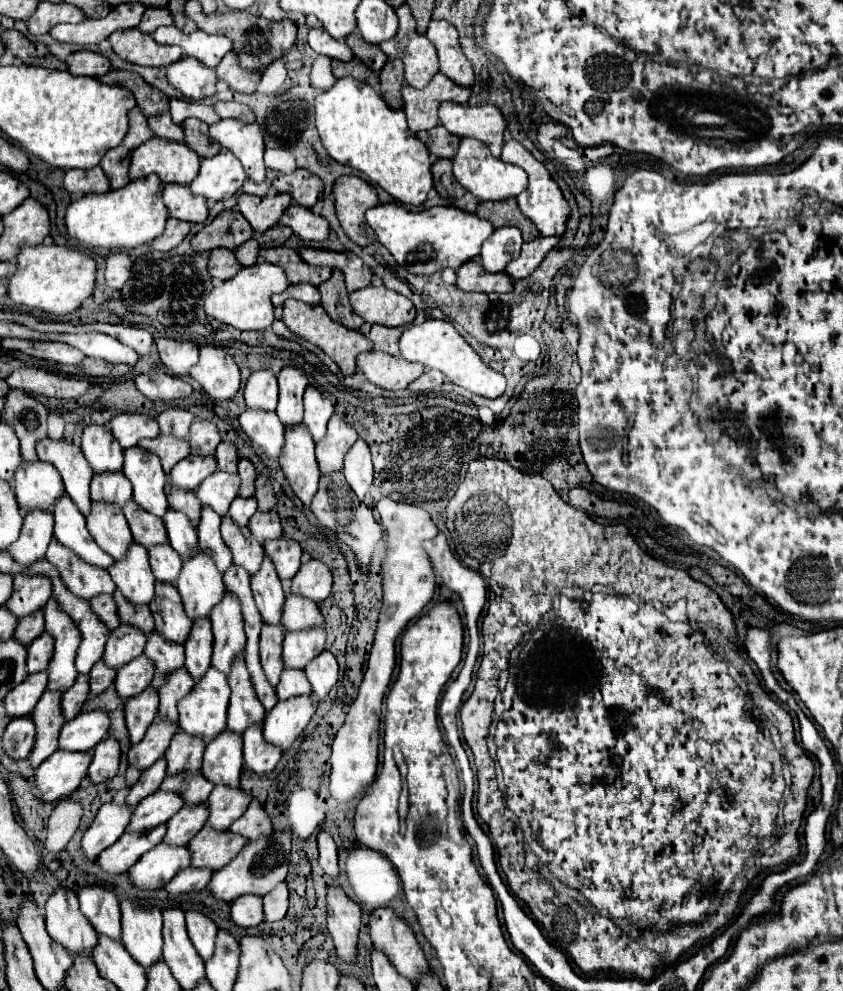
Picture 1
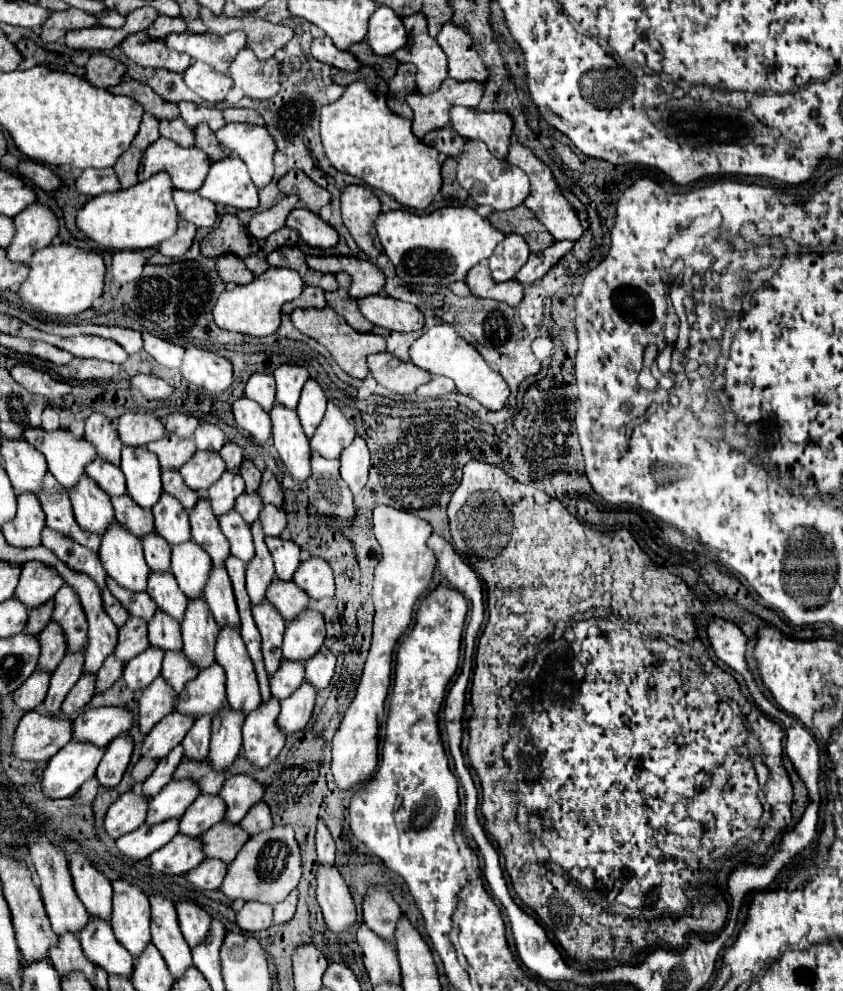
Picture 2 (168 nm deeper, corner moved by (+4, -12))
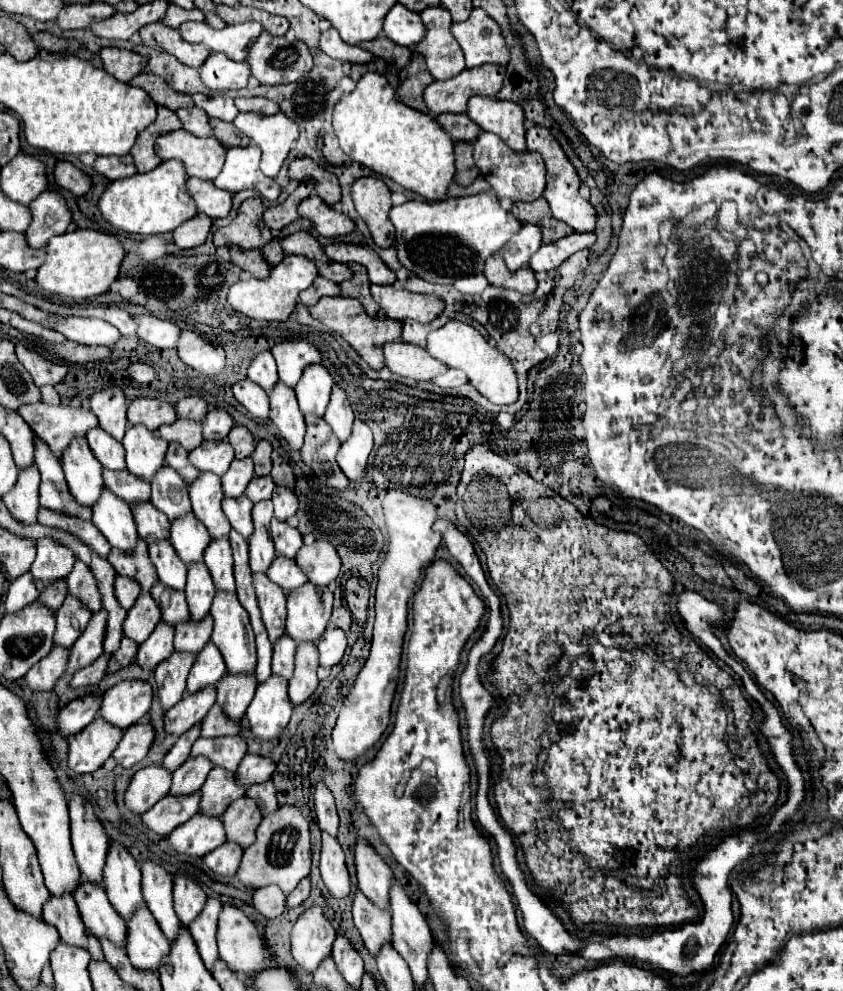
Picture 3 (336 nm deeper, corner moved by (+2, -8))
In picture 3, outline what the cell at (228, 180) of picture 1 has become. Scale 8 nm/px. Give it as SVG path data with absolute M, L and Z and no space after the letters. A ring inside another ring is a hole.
M250 144L246 148L228 148L226 164L220 172L220 176L214 180L214 184L222 190L240 192L240 190L254 190L264 200L276 200L282 192L280 184L274 182L274 178L266 176L260 170L260 152L258 146Z

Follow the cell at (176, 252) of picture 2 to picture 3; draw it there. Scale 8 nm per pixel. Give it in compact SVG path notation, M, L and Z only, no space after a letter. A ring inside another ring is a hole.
M194 216L192 220L184 222L182 226L178 226L174 230L174 242L180 246L180 248L194 248L194 246L200 246L204 244L208 232L210 232L210 226L212 226L212 218L210 216Z

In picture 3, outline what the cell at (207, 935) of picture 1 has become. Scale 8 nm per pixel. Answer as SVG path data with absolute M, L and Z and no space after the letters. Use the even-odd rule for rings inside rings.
M186 876L174 878L174 910L182 924L190 924L204 908L206 894L194 880Z

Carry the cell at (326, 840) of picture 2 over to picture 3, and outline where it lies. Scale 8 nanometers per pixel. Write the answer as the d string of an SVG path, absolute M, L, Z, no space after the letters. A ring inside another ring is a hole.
M324 782L316 784L314 804L316 804L314 812L316 812L318 826L322 828L322 832L328 832L328 834L336 836L336 832L338 832L338 814L336 814L332 792L324 786Z

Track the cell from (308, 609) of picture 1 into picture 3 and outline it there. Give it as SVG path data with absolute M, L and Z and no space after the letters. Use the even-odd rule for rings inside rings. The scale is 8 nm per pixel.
M276 556L274 564L270 564L270 568L268 568L266 574L268 574L268 578L272 582L276 582L278 586L282 586L286 592L302 586L308 580L306 574L300 572L296 560L290 560L288 556Z

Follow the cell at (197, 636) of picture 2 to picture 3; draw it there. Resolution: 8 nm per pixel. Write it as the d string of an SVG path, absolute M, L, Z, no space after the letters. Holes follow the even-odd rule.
M190 564L188 566L188 582L186 582L186 600L190 606L190 618L202 620L210 612L210 604L214 600L216 588L206 564Z

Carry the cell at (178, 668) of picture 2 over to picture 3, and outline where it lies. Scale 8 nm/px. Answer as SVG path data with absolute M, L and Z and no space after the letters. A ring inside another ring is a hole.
M210 614L206 616L206 620L198 620L198 624L194 624L192 620L186 620L186 624L178 624L178 628L176 628L174 648L178 652L198 654L210 640L210 636L212 636Z

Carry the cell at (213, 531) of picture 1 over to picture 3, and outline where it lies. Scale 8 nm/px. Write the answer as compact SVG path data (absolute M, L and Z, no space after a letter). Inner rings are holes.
M202 472L194 484L188 488L192 510L196 518L208 528L212 538L226 536L230 532L230 522L226 520L220 502L222 502L222 482L212 472Z

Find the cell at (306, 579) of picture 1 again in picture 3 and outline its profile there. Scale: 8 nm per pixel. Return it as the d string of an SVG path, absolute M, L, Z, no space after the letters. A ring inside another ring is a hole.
M316 540L310 546L304 544L296 554L296 562L316 586L328 586L340 572L340 556L326 540Z

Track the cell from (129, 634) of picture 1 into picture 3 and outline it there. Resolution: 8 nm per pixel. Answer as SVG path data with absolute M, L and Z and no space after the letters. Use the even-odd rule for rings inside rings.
M142 592L136 604L128 610L128 616L124 620L124 634L140 644L152 634L160 618L162 612L158 612L158 604L154 604L150 592Z

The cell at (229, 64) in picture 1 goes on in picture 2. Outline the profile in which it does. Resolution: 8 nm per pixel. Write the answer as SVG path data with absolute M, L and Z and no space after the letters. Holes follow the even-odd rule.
M248 48L232 60L228 76L234 88L242 88L244 96L252 100L270 100L280 88L280 64L274 58L260 62Z

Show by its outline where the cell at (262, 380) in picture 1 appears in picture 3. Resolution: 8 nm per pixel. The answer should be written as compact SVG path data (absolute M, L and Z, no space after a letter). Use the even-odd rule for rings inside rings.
M270 350L260 352L252 364L248 366L248 378L256 384L260 384L266 392L272 390L272 386L278 382L278 374L276 374L276 362L270 354Z

